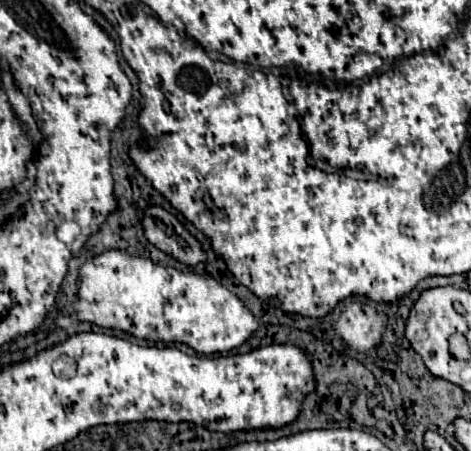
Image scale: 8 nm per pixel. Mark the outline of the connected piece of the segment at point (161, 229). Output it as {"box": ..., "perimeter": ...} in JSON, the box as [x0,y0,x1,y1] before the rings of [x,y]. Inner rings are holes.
{"box":[143,207,207,267],"perimeter":[[[149,207],[143,227],[145,227],[145,237],[163,253],[175,257],[177,261],[189,267],[207,261],[207,253],[203,251],[201,243],[169,211],[161,207]]]}

